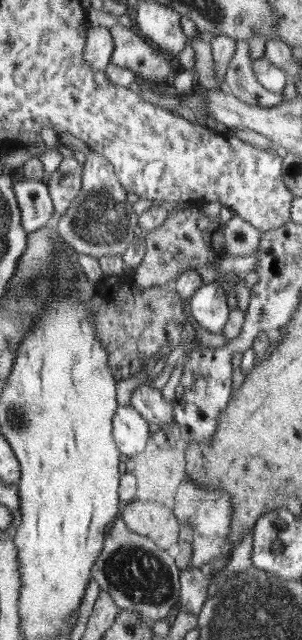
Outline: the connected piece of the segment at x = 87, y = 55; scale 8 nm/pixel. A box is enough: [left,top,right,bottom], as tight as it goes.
[84,25,114,70]

